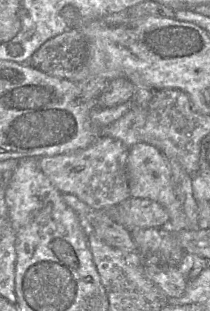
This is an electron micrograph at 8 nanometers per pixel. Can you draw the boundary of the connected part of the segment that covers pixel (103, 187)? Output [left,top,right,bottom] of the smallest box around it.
[38,138,129,210]

